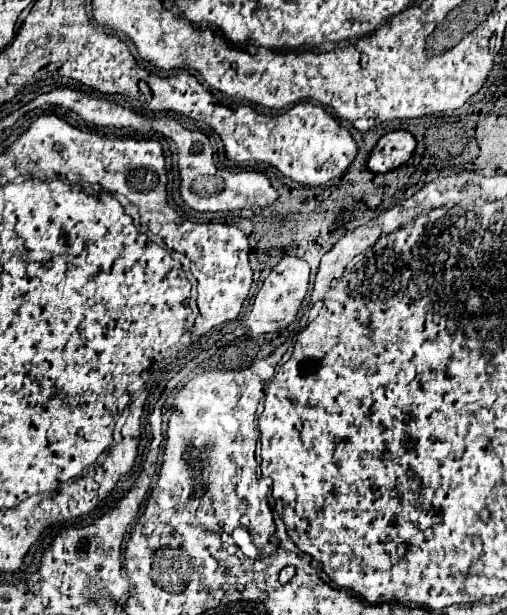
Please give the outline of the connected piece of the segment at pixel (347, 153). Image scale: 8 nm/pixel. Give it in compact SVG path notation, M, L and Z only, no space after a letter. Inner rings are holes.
M180 73L170 79L148 77L146 85L150 89L150 103L144 103L146 109L176 111L196 121L208 123L222 137L228 159L236 163L244 161L268 163L278 171L282 171L284 177L300 185L308 187L326 185L334 177L346 173L360 151L350 131L342 127L330 113L326 113L322 105L302 101L276 115L258 113L250 105L242 105L238 107L238 111L230 111L226 107L216 105L212 93L204 85L200 85L196 77L188 73Z

